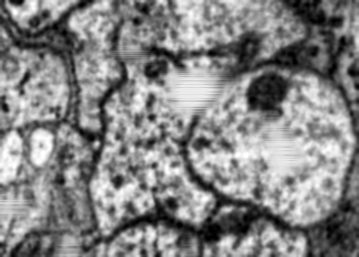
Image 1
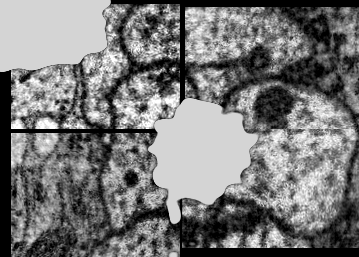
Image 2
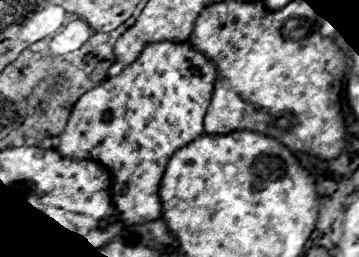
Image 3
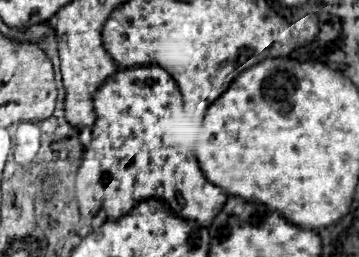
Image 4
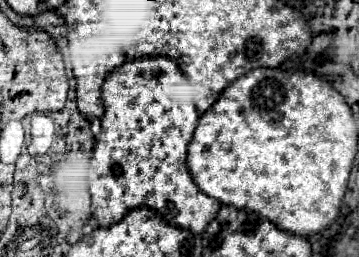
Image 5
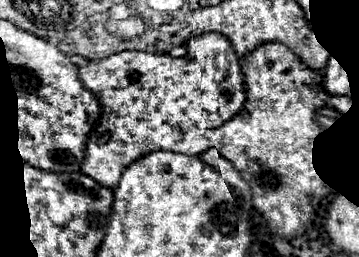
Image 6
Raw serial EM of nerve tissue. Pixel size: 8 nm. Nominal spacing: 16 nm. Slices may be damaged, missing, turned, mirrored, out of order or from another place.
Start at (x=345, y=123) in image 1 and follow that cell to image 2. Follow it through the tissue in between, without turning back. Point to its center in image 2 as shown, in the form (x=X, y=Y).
(x=282, y=133)

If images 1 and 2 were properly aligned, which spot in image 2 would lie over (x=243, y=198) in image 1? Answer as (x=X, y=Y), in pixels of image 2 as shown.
(x=245, y=198)

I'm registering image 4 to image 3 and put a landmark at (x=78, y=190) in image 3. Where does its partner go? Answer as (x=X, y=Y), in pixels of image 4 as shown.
(x=150, y=235)

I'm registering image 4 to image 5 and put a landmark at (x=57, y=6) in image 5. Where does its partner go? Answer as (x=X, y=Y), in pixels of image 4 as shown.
(x=48, y=17)

